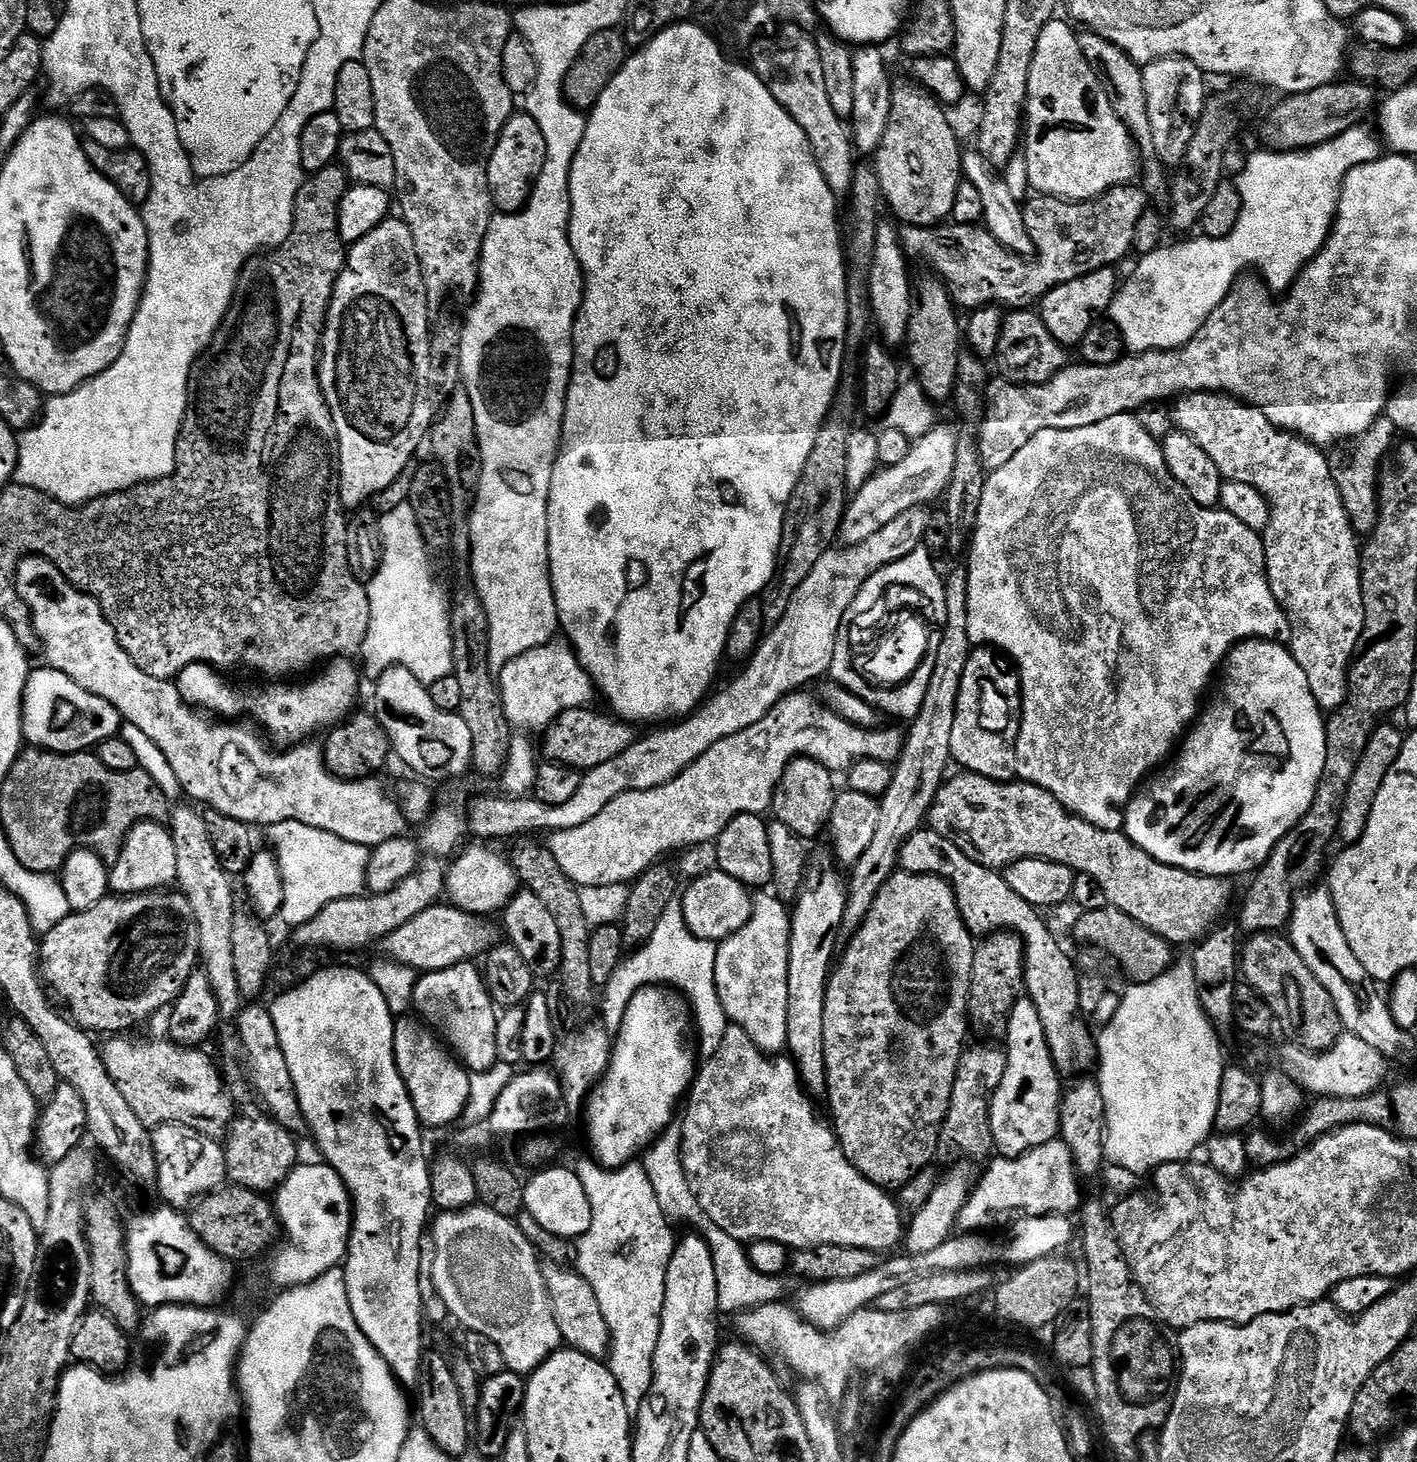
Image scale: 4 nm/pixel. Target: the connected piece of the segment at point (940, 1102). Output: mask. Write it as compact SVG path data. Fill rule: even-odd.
M897 870L889 876L888 880L878 890L874 902L870 906L870 910L864 915L860 922L859 928L851 933L852 941L848 944L848 949L844 953L839 953L838 959L835 961L834 967L831 969L828 978L828 989L826 990L826 1006L824 1007L824 1045L826 1046L826 1082L828 1090L826 1093L826 1101L828 1100L828 1108L832 1111L831 1127L836 1133L836 1140L840 1143L840 1148L844 1152L844 1157L851 1162L853 1166L860 1171L863 1176L870 1182L874 1182L879 1188L885 1190L899 1190L904 1184L910 1182L920 1171L927 1169L932 1164L932 1155L938 1152L940 1148L940 1128L944 1125L944 1119L948 1113L950 1106L950 1094L954 1090L954 1084L950 1084L950 1080L942 1086L928 1086L924 1082L918 1082L918 1074L910 1068L910 1064L904 1064L904 1055L898 1054L894 1047L894 1042L902 1042L902 1034L904 1034L904 1026L914 1026L914 1024L896 1024L896 1011L906 1010L907 1012L916 1012L916 1006L920 1004L920 998L926 998L926 1012L932 1012L932 1006L936 1006L938 1000L938 1008L946 1010L942 1012L942 1016L936 1020L936 1032L942 1032L944 1026L946 1030L962 1030L962 1018L968 1016L968 983L970 982L970 966L974 958L974 950L976 944L974 937L969 932L968 927L964 924L964 919L960 916L958 910L958 902L951 884L940 876L923 876L922 874L914 874ZM898 1054L898 1062L902 1064L890 1064L886 1060L882 1060L880 1056L896 1056Z

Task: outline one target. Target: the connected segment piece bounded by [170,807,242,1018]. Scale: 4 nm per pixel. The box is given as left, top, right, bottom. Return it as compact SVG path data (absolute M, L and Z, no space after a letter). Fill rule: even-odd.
M195 807L176 808L170 812L170 831L174 840L174 855L178 858L176 884L178 891L190 902L196 923L198 960L202 971L210 978L221 1017L235 1017L242 1007L238 990L238 974L234 974L234 946L230 943L232 919L236 915L229 873L224 871L214 854L214 842L206 830L203 815ZM193 808L193 809L192 809Z

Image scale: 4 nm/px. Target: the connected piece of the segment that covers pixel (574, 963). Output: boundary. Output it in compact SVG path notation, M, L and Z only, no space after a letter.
M524 838L510 851L510 863L516 872L517 881L527 891L538 894L538 899L550 910L558 934L562 940L560 950L560 966L558 969L558 983L564 992L564 999L569 1005L588 1004L592 1000L594 985L590 978L590 925L586 914L582 914L580 893L570 878L562 874L562 866L554 862L554 854L548 849L547 843L536 841L536 838Z

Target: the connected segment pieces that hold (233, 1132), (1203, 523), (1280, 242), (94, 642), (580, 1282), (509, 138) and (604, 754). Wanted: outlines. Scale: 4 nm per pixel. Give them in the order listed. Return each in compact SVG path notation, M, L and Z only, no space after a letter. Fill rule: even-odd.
M271 1115L244 1116L233 1119L227 1129L228 1144L223 1145L224 1161L228 1167L227 1179L235 1187L248 1188L251 1192L268 1194L283 1184L293 1168L297 1167L296 1140L293 1133L287 1132Z
M1123 412L1114 414L1114 418L1106 418L1106 422L1094 422L1094 426L1078 426L1078 430L1042 430L1034 434L1034 438L1030 438L1030 442L1026 442L1010 462L1006 462L1006 466L993 468L987 473L976 528L972 531L966 552L971 643L991 646L1007 654L1020 676L1022 702L1016 776L1054 794L1073 816L1080 816L1086 822L1111 832L1123 829L1124 809L1142 781L1153 770L1159 769L1181 743L1186 729L1201 711L1204 691L1212 675L1215 672L1217 675L1233 646L1241 640L1288 642L1292 638L1290 622L1270 590L1261 533L1250 530L1250 526L1238 522L1234 514L1219 507L1204 508L1194 502L1194 498L1190 498L1188 491L1170 474L1161 441L1148 433L1147 426L1138 417L1131 412ZM1128 476L1133 476L1140 487L1136 492L1136 512L1132 509L1127 490L1120 485L1127 482Z
M1355 126L1333 140L1300 151L1259 150L1245 162L1244 173L1240 180L1235 181L1244 205L1238 224L1234 230L1230 230L1230 234L1226 234L1226 238L1199 238L1188 240L1185 244L1169 243L1139 257L1135 261L1137 264L1132 277L1119 285L1110 309L1110 319L1116 323L1118 330L1122 330L1125 349L1132 354L1158 352L1165 348L1180 348L1190 342L1190 338L1194 338L1194 334L1198 334L1198 330L1210 318L1212 311L1227 298L1245 270L1255 270L1259 279L1273 293L1287 293L1305 266L1324 249L1328 235L1332 233L1332 222L1336 219L1336 207L1340 201L1340 187L1344 185L1346 174L1354 170L1354 166L1374 162L1382 155L1382 144L1377 133L1362 127Z
M29 554L21 559L14 573L14 583L16 593L30 611L33 632L39 645L42 644L45 663L66 674L84 690L110 702L110 706L114 706L114 710L118 710L120 717L128 724L138 726L162 750L187 799L197 800L192 802L197 805L205 804L205 809L221 812L230 818L241 820L243 824L271 826L293 820L306 826L314 826L318 830L326 830L346 842L354 842L370 850L382 842L399 840L405 835L406 821L404 811L400 809L400 801L393 793L391 796L384 789L382 781L376 780L380 778L343 780L336 777L324 764L323 751L317 745L315 748L312 742L300 742L295 746L276 750L280 752L271 752L264 745L265 737L255 727L252 729L240 724L244 722L221 722L219 719L209 718L203 711L184 701L172 680L159 680L146 674L122 650L116 631L104 616L99 602L69 583L46 557Z
M545 1263L542 1271L548 1302L552 1307L554 1322L558 1324L561 1341L575 1352L603 1361L609 1355L612 1334L607 1328L606 1318L602 1318L594 1286L590 1286L590 1282L586 1282L586 1278L582 1278L572 1266Z
M517 111L508 119L495 146L488 153L488 189L493 205L501 213L518 212L527 204L545 158L546 138L542 138L538 122L534 122L527 111Z
M591 707L571 708L566 710L557 720L553 720L546 728L543 729L544 736L544 752L542 748L542 756L544 760L553 760L559 764L565 764L571 768L577 768L581 774L591 771L596 766L601 766L604 762L609 762L612 758L616 758L627 747L630 747L638 739L638 733L635 732L633 725L629 721L621 720L615 714L604 712L591 712Z

